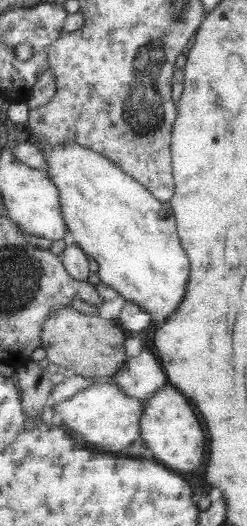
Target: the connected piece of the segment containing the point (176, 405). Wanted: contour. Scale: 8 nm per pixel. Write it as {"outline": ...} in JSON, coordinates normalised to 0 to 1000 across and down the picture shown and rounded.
{"outline":[[[680,728],[628,755],[583,766],[579,789],[571,795],[567,821],[571,835],[595,842],[595,854],[628,861],[628,869],[668,880],[692,892],[725,895],[798,895],[806,884],[830,880],[830,850],[838,850],[838,827],[830,827],[830,806],[781,766],[757,762],[709,734]]]}

